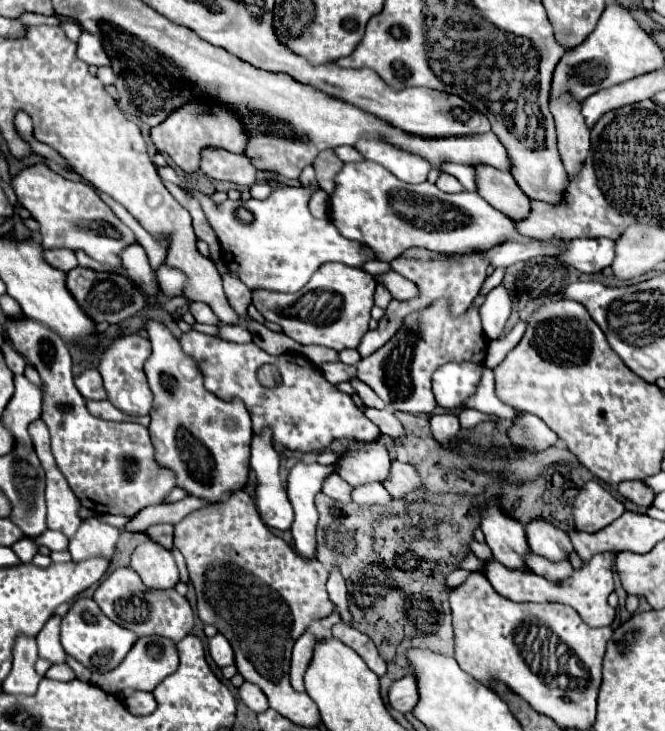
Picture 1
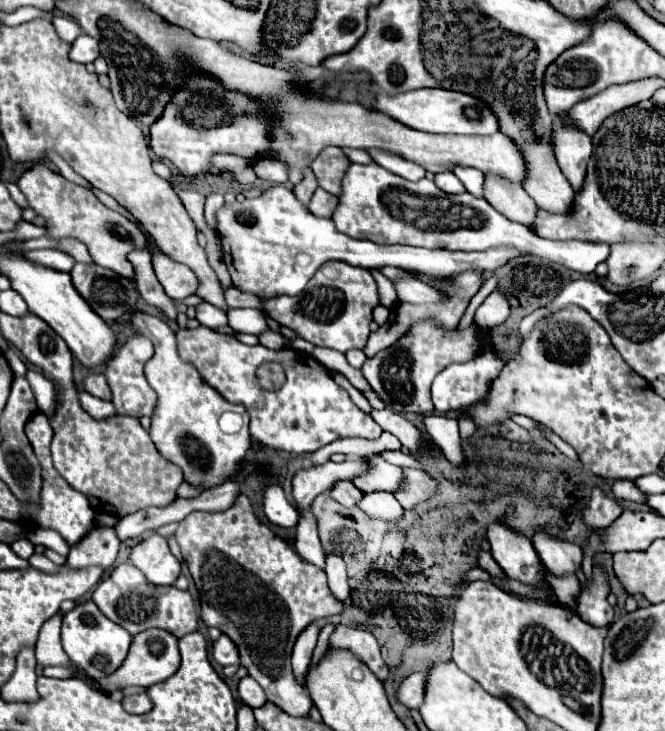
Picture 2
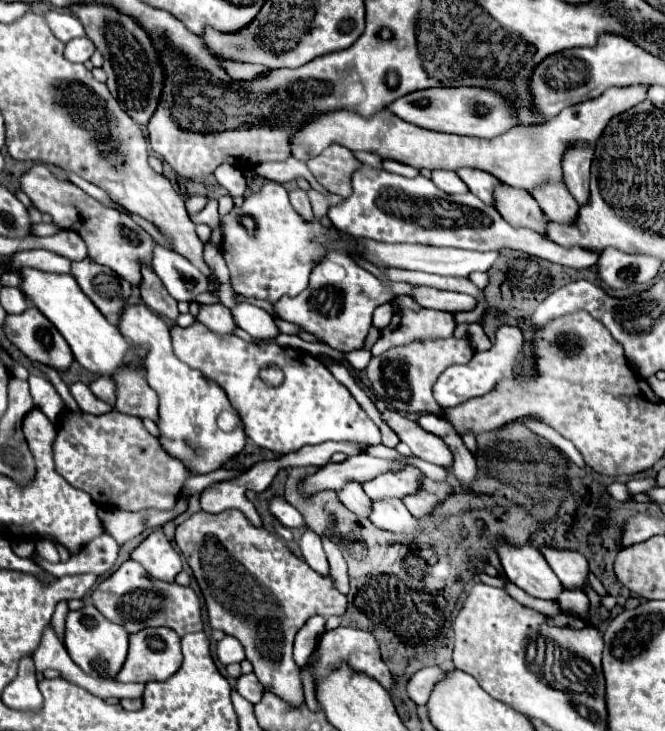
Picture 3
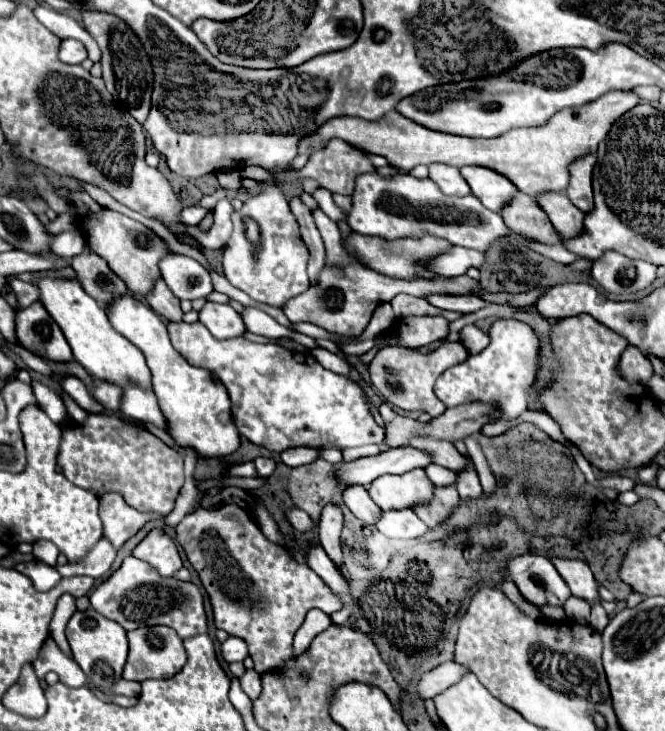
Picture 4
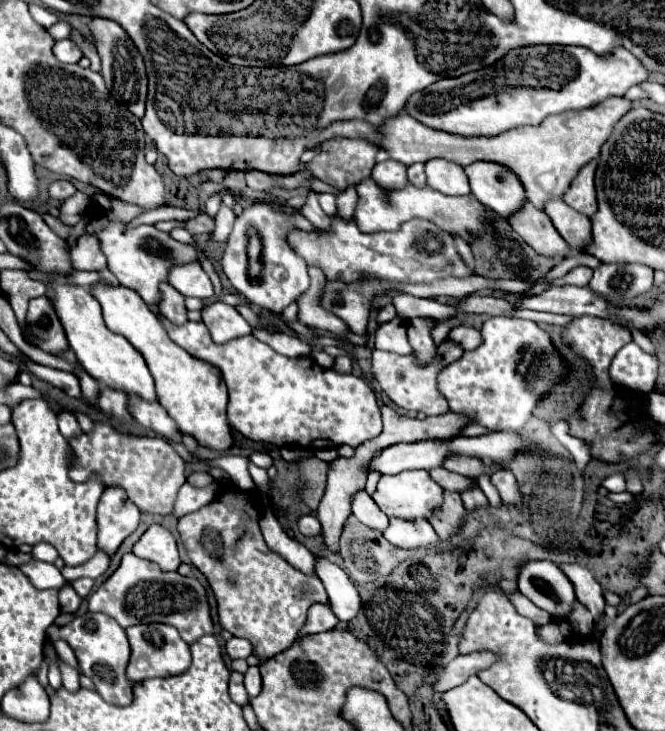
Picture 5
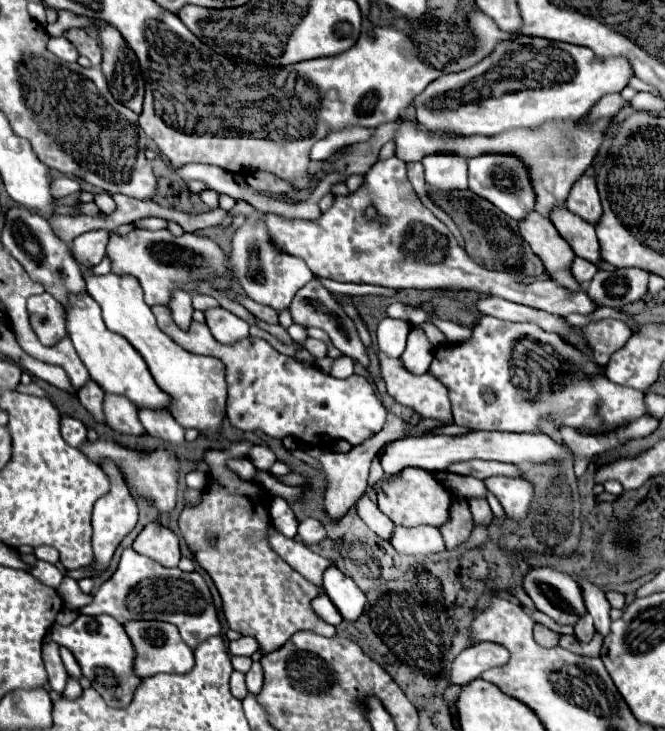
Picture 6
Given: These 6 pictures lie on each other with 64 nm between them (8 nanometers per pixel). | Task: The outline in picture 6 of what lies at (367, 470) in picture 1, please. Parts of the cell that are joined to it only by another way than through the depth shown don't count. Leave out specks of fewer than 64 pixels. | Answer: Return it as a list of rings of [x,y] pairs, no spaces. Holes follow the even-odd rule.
[[[406,468],[400,472],[400,476],[392,482],[384,482],[382,488],[376,492],[378,496],[378,508],[400,526],[418,526],[418,524],[432,524],[440,526],[448,520],[448,510],[452,502],[452,494],[438,482],[430,472]]]

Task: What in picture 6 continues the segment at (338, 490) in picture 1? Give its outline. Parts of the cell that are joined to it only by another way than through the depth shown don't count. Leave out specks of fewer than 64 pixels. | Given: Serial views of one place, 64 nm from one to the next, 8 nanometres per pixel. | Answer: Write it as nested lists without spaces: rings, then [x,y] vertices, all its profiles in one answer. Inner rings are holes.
[[[366,494],[356,502],[356,510],[358,510],[358,516],[362,518],[362,522],[370,530],[374,530],[380,538],[390,540],[390,534],[392,534],[392,528],[394,528],[392,520],[388,520]]]

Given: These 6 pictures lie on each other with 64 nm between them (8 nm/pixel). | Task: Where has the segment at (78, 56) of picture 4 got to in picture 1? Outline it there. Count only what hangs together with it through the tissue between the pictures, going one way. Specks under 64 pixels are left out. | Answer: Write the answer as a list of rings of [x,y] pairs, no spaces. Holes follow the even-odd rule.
[[[82,32],[80,40],[78,40],[78,56],[80,60],[84,60],[86,64],[92,66],[110,66],[110,58],[100,42],[98,36]]]

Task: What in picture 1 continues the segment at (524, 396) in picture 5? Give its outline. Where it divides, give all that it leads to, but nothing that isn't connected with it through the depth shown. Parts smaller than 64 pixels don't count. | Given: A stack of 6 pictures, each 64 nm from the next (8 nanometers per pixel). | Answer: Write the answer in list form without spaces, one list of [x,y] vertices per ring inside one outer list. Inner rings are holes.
[[[444,364],[432,374],[432,390],[436,402],[444,410],[458,410],[462,400],[474,394],[480,384],[484,364]]]

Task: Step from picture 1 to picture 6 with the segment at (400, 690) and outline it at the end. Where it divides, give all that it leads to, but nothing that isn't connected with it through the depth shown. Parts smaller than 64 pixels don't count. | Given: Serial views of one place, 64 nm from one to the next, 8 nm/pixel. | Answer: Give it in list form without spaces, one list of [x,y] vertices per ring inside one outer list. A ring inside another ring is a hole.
[[[474,644],[462,650],[450,668],[450,684],[466,684],[472,678],[478,678],[484,670],[502,666],[508,660],[508,650],[496,644]]]

